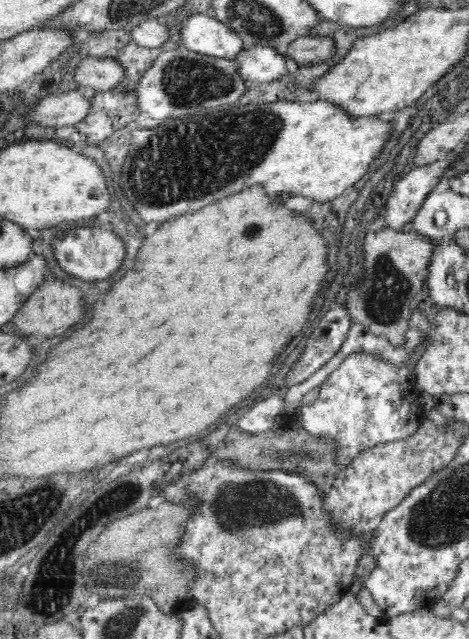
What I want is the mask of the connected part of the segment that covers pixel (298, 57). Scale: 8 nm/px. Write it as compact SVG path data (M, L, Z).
M303 35L292 40L283 51L286 59L293 60L301 66L317 63L330 58L335 53L335 45L331 36Z

